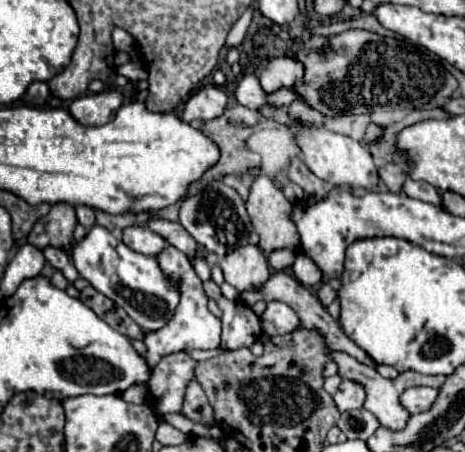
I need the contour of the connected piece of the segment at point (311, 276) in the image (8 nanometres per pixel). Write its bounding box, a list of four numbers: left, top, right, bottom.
[292,253,322,287]

